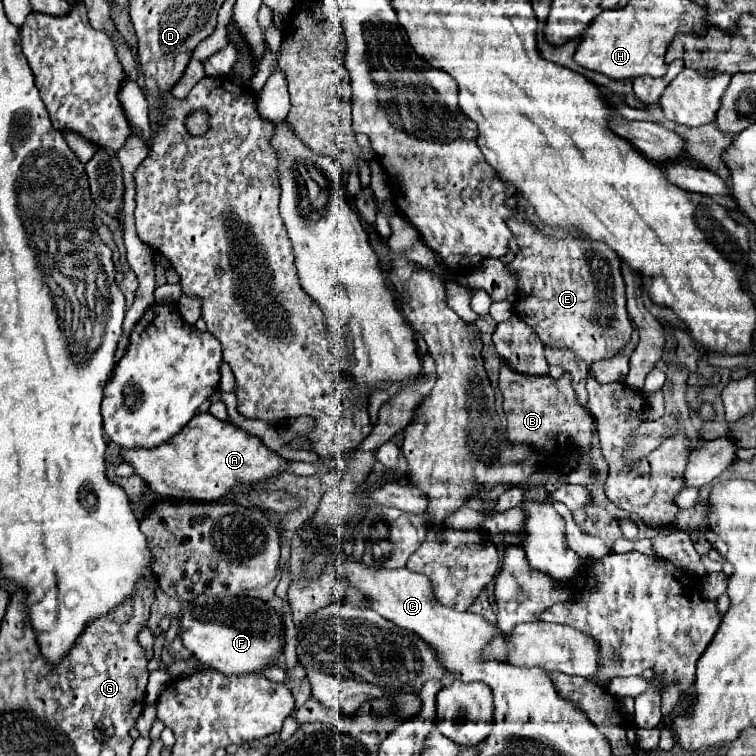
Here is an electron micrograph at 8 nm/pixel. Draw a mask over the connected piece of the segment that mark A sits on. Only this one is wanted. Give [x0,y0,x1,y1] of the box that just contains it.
[121,412,291,500]

